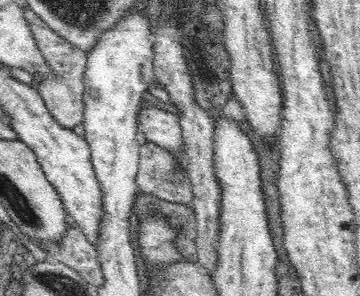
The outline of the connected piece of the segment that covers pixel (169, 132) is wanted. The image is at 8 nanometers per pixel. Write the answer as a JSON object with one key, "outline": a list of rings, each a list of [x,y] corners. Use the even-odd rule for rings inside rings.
{"outline":[[[154,105],[139,108],[136,112],[138,131],[146,135],[148,142],[157,144],[173,155],[183,150],[183,132],[176,114]]]}

